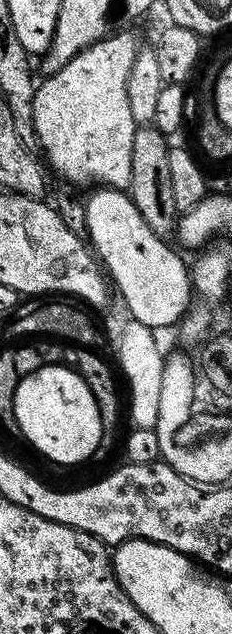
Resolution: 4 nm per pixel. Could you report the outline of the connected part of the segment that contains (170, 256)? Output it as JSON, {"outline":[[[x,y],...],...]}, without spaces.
{"outline":[[[99,188],[96,191],[85,202],[87,238],[114,289],[115,286],[119,289],[127,305],[128,315],[152,328],[174,327],[193,305],[188,263],[183,263],[178,249],[170,250],[166,246],[167,242],[150,230],[129,193],[110,188]]]}

